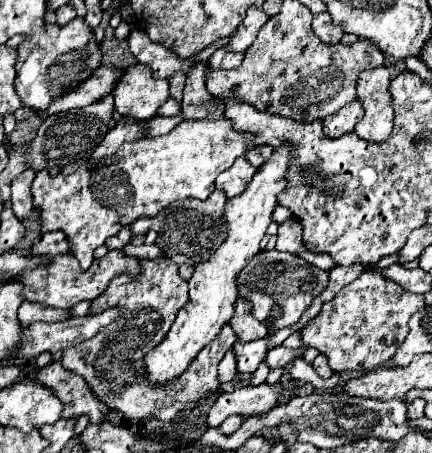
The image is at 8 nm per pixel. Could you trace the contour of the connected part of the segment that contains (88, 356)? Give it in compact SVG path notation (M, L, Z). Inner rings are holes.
M142 260L144 272L142 280L130 284L126 276L116 276L110 282L110 288L98 298L94 298L90 312L102 312L114 304L122 306L122 316L114 320L110 326L102 328L98 336L88 342L82 342L74 348L68 348L62 356L62 366L80 374L92 388L92 392L112 410L122 412L130 420L140 418L160 418L172 422L180 410L186 410L214 392L220 382L216 378L216 366L222 360L224 352L230 350L236 334L226 324L222 332L206 344L200 354L192 362L192 370L186 370L182 376L172 380L170 384L162 384L158 388L148 386L142 374L142 356L160 344L160 340L170 330L170 324L176 318L178 308L188 300L188 282L178 276L178 266L172 260Z

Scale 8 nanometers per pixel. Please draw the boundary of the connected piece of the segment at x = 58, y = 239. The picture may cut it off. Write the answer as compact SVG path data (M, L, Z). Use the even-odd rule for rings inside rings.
M60 230L58 232L46 232L40 238L36 238L32 252L34 254L50 254L50 256L66 254L66 252L70 252L70 244L68 244L68 238L64 232L60 232Z

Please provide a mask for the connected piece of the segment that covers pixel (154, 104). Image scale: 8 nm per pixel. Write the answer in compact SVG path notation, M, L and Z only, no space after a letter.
M144 64L130 66L114 88L114 108L126 118L148 120L170 98L168 80L156 80Z

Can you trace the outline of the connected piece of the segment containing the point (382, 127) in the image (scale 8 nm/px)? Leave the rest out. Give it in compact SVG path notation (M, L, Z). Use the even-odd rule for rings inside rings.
M386 66L364 70L358 76L358 100L364 106L364 118L356 124L354 132L366 142L380 144L388 140L392 130L392 96L388 92L390 72Z

